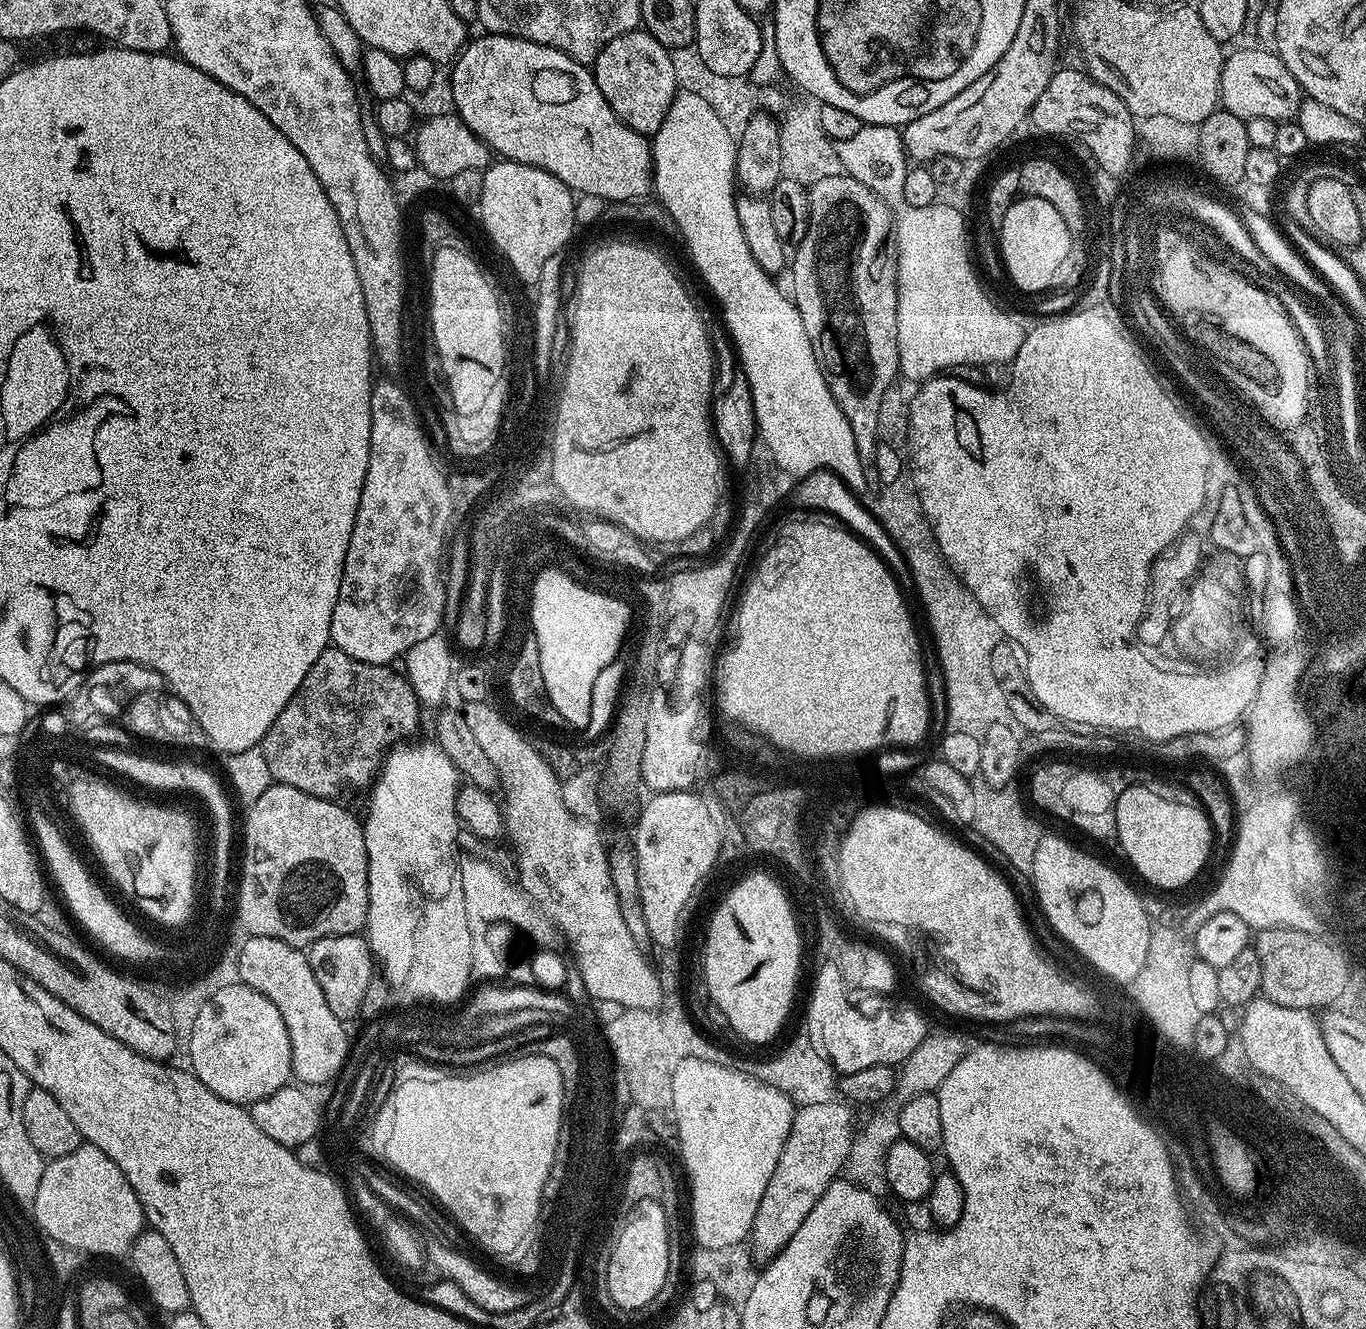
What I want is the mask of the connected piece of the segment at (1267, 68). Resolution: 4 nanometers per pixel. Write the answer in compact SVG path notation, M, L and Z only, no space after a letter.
M1240 48L1224 57L1220 75L1220 104L1223 111L1244 121L1250 118L1270 118L1277 122L1296 120L1302 101L1302 89L1294 74L1286 70L1275 51L1264 48Z

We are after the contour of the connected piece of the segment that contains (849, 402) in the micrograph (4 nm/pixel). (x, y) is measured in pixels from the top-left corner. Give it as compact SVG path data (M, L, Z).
M853 176L822 178L811 185L808 193L808 229L802 242L795 245L790 272L791 268L790 295L796 302L798 314L802 314L802 326L814 346L816 361L830 386L830 394L834 394L842 414L846 414L846 422L850 422L854 446L858 446L861 460L875 461L876 446L882 440L880 407L884 404L884 395L901 375L896 315L898 270L892 209Z

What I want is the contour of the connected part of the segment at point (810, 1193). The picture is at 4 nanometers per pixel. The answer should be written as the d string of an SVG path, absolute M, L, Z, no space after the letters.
M836 1098L795 1109L790 1134L782 1146L774 1174L770 1174L770 1182L766 1182L764 1197L762 1202L758 1202L758 1210L754 1214L750 1252L757 1261L771 1260L792 1241L792 1236L798 1234L798 1226L806 1222L806 1214L814 1210L818 1198L822 1198L829 1184L841 1175L854 1135L851 1110L847 1103Z

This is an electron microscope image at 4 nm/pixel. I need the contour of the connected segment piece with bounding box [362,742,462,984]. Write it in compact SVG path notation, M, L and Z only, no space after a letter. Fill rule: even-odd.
M401 742L395 745L385 756L380 771L370 788L372 797L368 800L368 817L363 817L362 820L364 837L366 838L366 858L368 859L368 913L364 923L364 932L372 955L378 961L379 971L380 968L384 971L381 972L382 978L388 984L391 980L396 980L396 976L404 976L404 968L408 968L408 956L412 956L412 928L416 928L416 916L420 916L420 908L416 908L416 884L408 884L408 872L404 872L404 868L408 868L408 860L412 860L412 856L416 856L416 852L428 852L428 848L436 848L436 852L448 852L448 844L458 844L456 831L461 831L462 828L460 815L456 812L456 795L460 793L462 783L459 770L436 742L430 742L430 744L412 743ZM432 832L436 832L436 836L440 836L440 840L436 840L436 844L424 844L424 836L432 836Z

